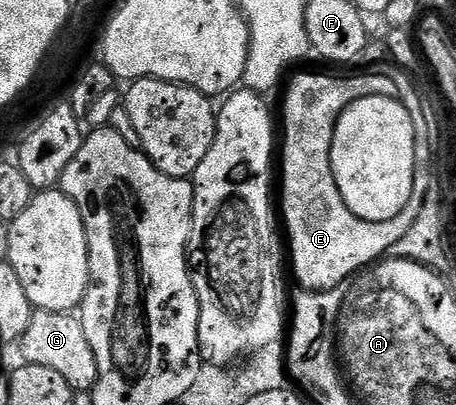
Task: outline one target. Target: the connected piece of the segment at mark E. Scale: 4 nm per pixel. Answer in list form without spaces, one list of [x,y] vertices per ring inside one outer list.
[[[379,70],[378,73],[366,72],[363,76],[329,76],[326,72],[302,72],[290,85],[286,88],[286,101],[282,104],[282,120],[280,116],[280,160],[282,156],[282,192],[286,196],[294,196],[294,200],[298,203],[298,208],[286,208],[282,212],[282,216],[286,219],[286,232],[290,235],[290,244],[288,240],[288,260],[294,263],[294,276],[307,288],[310,292],[326,292],[329,288],[338,288],[345,282],[349,276],[357,274],[361,268],[369,266],[373,260],[378,260],[390,253],[392,246],[396,246],[396,242],[400,242],[400,238],[404,238],[404,234],[408,234],[408,230],[412,230],[420,210],[424,210],[425,191],[415,190],[408,198],[408,206],[404,206],[404,210],[400,214],[396,214],[396,218],[392,218],[388,224],[377,224],[376,222],[368,222],[364,218],[356,218],[356,214],[352,214],[352,210],[348,210],[348,206],[344,202],[344,198],[340,198],[340,186],[336,186],[336,178],[332,174],[332,138],[336,134],[336,126],[340,122],[340,118],[344,114],[344,110],[348,110],[348,106],[352,106],[352,102],[356,102],[360,98],[368,98],[369,96],[398,96],[398,81],[388,78],[385,71]]]

